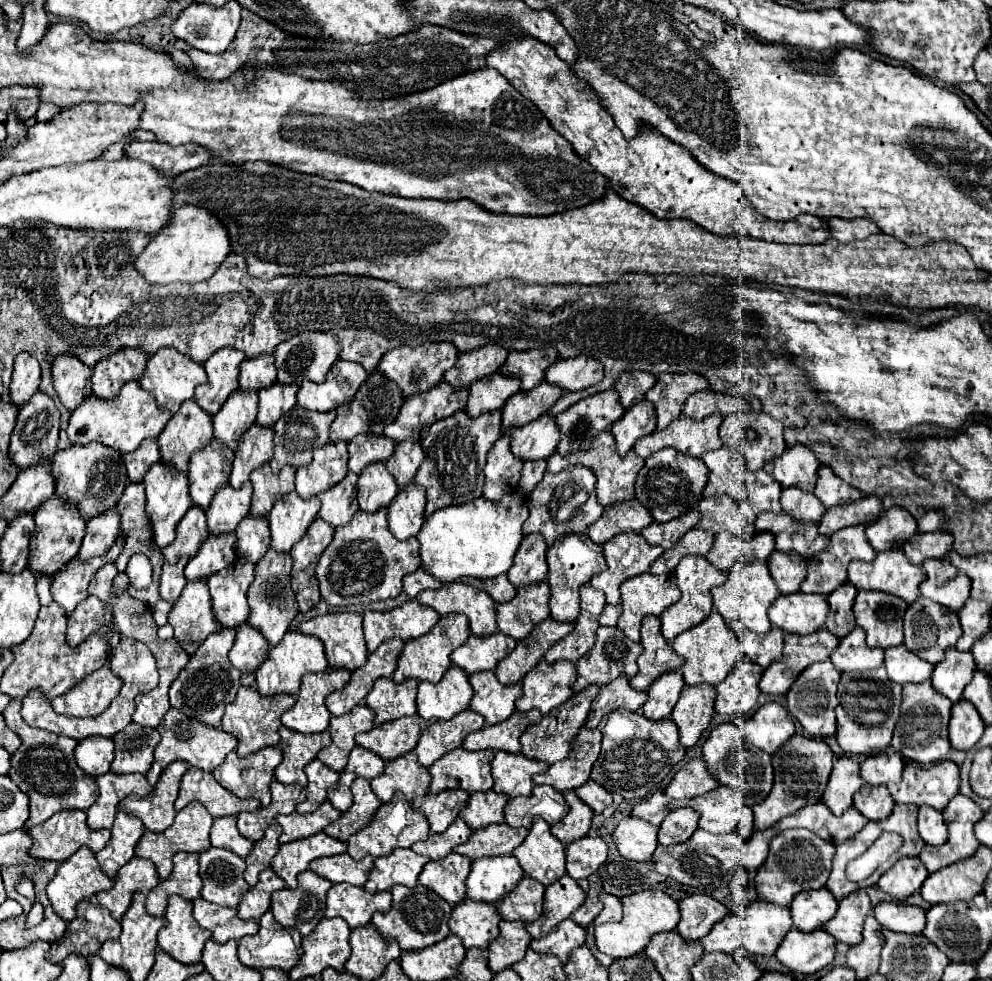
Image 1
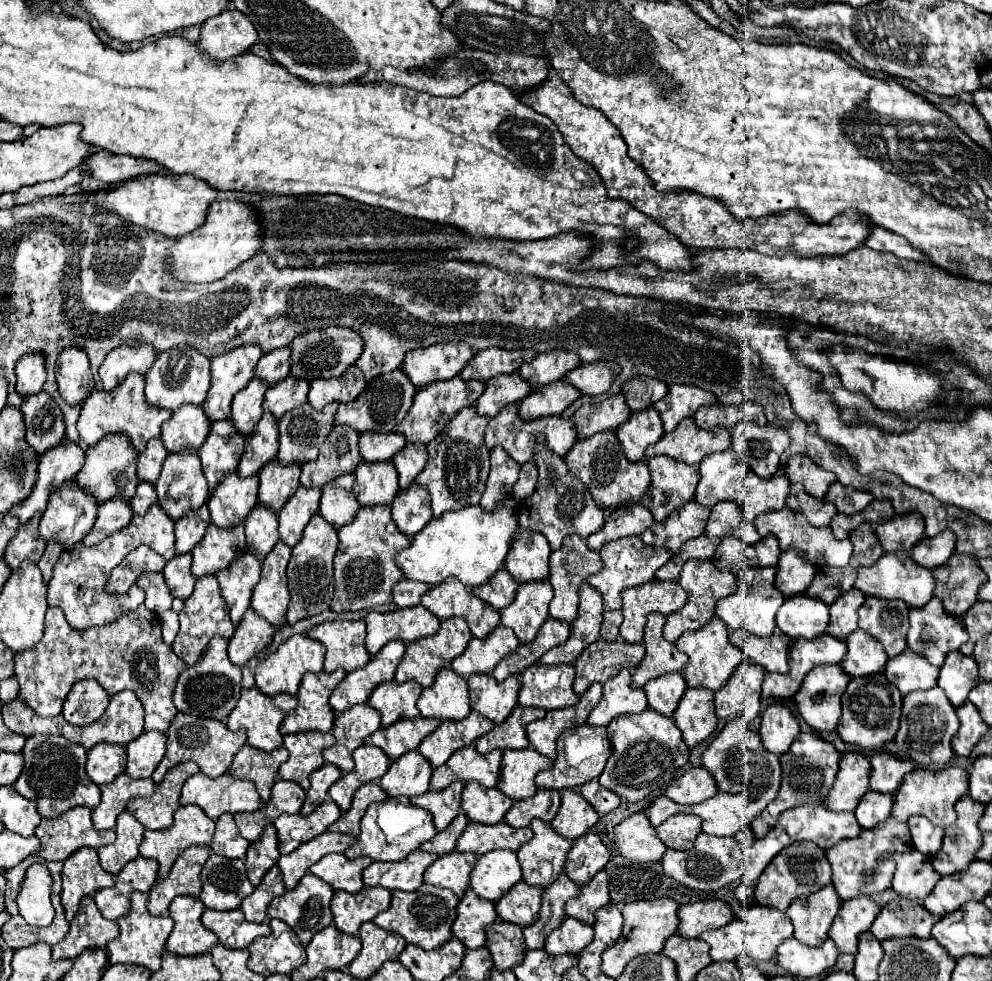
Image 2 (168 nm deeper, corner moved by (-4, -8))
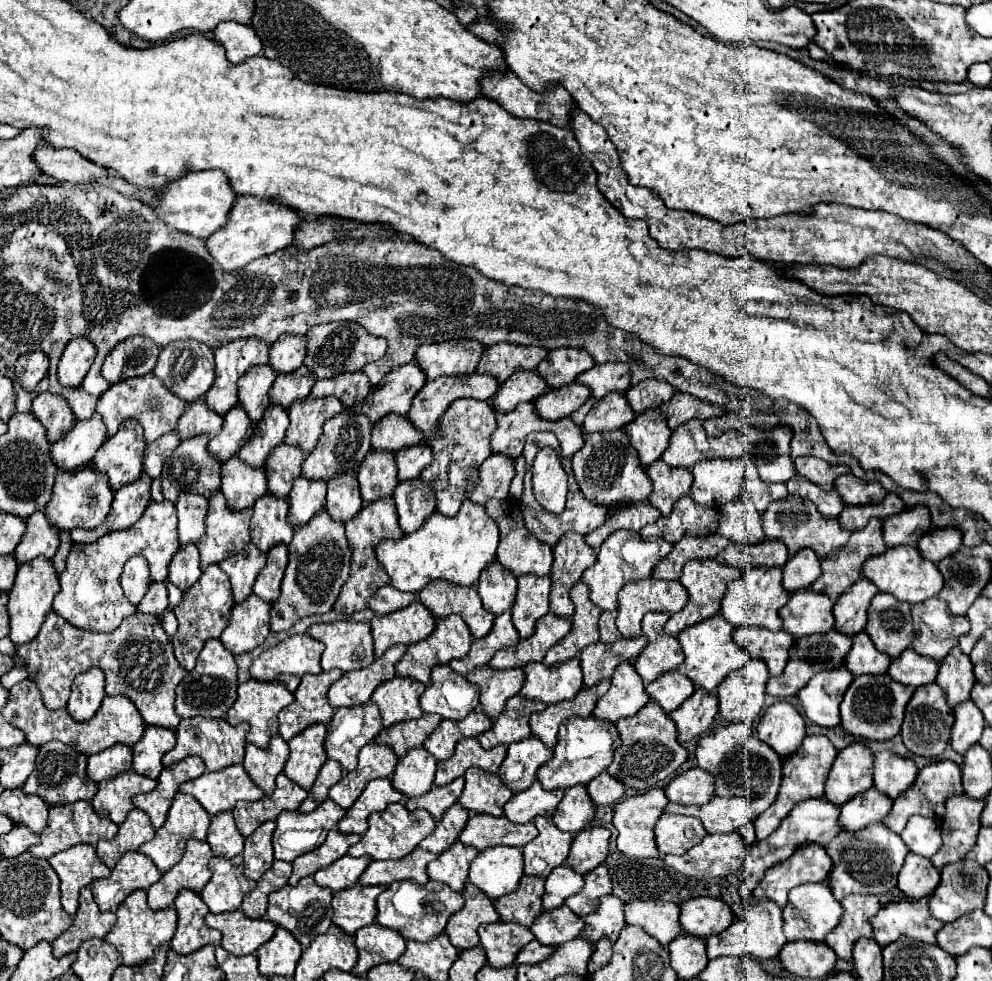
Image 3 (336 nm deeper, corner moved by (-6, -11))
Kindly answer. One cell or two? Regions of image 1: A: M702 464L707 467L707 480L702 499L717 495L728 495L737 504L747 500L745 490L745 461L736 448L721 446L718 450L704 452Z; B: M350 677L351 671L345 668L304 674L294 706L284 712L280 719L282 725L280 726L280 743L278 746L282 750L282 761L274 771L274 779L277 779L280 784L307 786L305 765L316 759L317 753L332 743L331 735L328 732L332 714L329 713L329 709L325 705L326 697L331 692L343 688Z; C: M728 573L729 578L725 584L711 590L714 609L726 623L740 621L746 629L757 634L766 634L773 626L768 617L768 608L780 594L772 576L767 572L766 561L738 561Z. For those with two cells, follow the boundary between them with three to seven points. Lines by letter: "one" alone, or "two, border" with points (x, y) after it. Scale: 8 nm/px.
A: one
B: two, border (282, 725), (303, 733), (327, 731)
C: one

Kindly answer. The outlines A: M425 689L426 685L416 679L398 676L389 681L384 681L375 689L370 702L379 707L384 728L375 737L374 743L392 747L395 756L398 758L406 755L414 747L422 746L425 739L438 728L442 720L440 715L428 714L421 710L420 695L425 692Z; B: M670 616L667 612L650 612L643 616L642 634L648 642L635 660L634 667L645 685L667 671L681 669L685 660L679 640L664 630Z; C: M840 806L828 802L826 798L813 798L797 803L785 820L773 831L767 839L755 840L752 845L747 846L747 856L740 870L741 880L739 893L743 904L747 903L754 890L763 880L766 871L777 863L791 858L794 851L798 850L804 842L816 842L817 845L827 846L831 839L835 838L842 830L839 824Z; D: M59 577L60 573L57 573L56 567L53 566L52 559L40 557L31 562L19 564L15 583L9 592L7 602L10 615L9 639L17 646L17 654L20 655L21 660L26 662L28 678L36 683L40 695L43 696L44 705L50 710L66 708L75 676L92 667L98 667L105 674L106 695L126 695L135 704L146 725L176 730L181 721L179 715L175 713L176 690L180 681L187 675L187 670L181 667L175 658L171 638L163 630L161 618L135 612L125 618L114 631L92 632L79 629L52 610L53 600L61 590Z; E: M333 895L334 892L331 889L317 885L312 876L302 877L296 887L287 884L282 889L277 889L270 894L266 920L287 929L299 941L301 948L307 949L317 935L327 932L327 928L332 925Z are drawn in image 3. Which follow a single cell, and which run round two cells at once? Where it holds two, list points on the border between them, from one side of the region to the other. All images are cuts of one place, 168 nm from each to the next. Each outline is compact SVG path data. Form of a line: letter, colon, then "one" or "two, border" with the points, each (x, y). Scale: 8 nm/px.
A: two, border (424, 712), (417, 717), (409, 720), (400, 720), (384, 728)
B: one
C: one
D: two, border (51, 609), (45, 616), (35, 636), (26, 643), (17, 646)
E: one

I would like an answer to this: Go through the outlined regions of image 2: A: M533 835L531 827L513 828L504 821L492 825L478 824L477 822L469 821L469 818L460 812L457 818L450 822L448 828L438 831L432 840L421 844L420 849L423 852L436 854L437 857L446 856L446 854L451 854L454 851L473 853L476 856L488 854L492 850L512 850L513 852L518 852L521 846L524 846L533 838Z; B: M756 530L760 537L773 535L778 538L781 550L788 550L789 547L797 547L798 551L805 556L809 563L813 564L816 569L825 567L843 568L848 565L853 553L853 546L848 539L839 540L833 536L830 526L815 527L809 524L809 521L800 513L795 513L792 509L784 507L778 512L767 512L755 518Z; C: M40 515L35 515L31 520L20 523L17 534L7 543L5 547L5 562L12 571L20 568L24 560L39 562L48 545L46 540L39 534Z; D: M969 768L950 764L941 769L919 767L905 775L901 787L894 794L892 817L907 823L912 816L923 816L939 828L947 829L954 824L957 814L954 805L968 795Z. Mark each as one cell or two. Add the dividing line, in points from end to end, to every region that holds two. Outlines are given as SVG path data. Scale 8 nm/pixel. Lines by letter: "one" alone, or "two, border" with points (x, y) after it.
A: two, border (470, 821), (456, 839), (455, 850)
B: one
C: one
D: one

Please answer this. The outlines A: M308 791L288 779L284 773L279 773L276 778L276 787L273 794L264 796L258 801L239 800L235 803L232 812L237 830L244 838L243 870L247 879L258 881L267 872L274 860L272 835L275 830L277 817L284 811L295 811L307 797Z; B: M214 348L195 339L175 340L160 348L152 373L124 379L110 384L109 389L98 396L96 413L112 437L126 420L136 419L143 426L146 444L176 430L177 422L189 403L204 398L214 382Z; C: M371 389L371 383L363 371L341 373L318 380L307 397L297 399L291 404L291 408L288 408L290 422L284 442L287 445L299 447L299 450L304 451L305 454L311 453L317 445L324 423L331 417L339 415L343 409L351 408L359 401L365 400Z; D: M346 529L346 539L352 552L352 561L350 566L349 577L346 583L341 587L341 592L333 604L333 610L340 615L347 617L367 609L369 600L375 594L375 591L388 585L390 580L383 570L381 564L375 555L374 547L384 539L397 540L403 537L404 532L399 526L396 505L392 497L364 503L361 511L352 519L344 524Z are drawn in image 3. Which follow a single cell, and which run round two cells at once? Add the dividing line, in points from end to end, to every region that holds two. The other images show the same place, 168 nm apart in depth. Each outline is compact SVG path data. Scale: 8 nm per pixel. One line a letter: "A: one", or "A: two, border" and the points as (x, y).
A: two, border (273, 821), (267, 820), (263, 822), (244, 838)
B: two, border (153, 372), (170, 389), (187, 404)
C: two, border (310, 394), (316, 397), (334, 396), (346, 407)
D: one

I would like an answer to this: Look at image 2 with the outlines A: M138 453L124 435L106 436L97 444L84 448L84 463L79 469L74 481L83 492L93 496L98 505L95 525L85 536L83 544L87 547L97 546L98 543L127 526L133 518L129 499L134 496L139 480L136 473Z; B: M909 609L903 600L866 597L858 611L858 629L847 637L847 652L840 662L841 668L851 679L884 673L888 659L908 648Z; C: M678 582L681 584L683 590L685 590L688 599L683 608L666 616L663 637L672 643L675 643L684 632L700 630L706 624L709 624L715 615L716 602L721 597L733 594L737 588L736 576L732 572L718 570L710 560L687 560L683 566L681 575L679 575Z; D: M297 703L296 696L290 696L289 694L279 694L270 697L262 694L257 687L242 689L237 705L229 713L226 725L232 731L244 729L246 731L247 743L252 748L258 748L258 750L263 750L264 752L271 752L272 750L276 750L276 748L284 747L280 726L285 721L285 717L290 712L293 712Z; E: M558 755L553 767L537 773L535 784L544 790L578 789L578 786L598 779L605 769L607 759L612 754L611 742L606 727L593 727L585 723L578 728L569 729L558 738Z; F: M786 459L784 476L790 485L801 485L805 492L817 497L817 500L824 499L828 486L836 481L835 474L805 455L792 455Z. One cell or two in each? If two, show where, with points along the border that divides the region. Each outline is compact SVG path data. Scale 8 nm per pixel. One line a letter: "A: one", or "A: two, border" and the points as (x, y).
A: two, border (128, 499), (116, 495), (97, 504)
B: two, border (858, 629), (863, 629), (876, 639), (882, 645), (888, 658)
C: one
D: one
E: one
F: one

